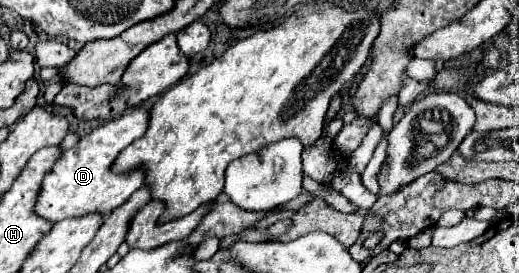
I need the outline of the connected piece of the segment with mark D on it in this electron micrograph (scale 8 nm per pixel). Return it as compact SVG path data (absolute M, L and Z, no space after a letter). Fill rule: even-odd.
M133 108L127 114L123 114L117 120L111 120L99 128L95 128L91 134L79 140L75 150L67 150L61 154L57 164L53 166L51 172L45 174L45 180L41 184L41 192L35 202L35 212L37 216L49 220L49 222L59 222L65 218L77 218L85 216L89 212L97 212L107 216L129 196L141 188L143 184L143 174L139 170L129 172L129 174L115 174L111 170L111 164L119 156L121 150L125 150L133 140L141 138L147 130L147 110Z

